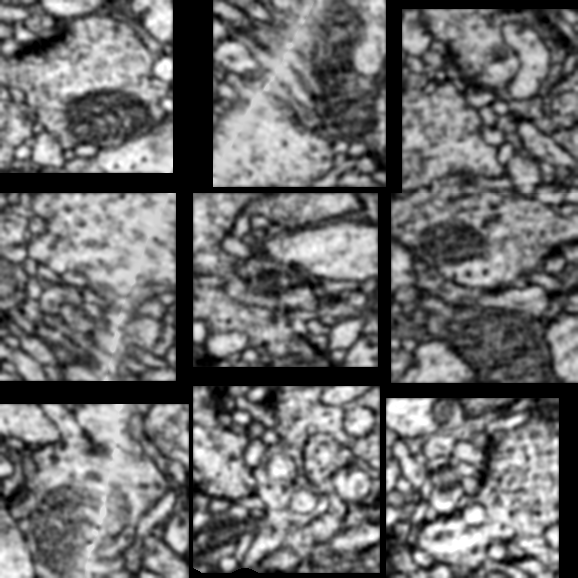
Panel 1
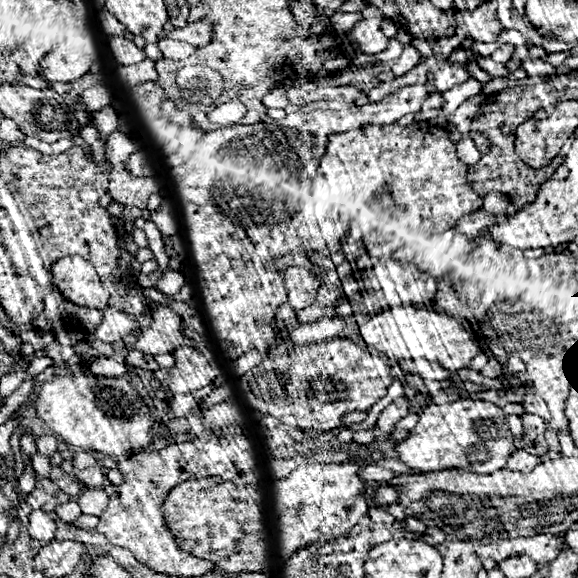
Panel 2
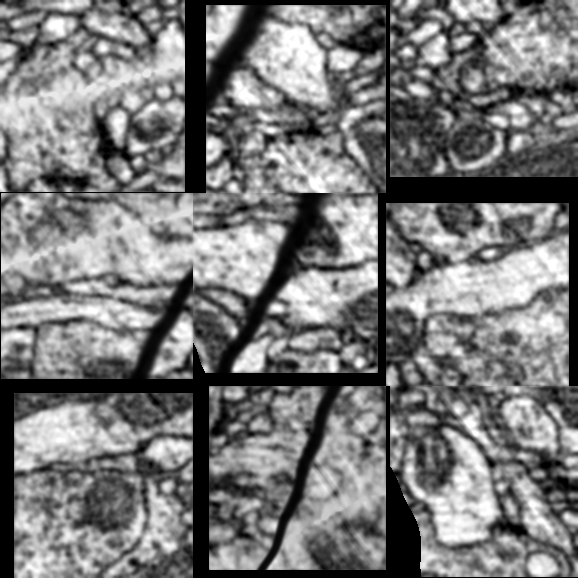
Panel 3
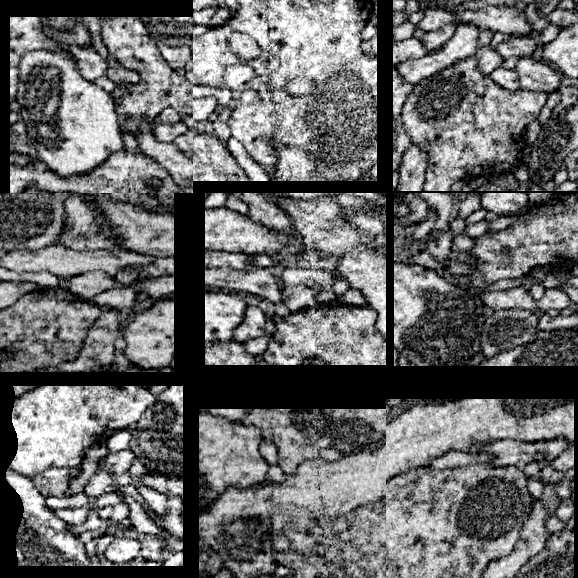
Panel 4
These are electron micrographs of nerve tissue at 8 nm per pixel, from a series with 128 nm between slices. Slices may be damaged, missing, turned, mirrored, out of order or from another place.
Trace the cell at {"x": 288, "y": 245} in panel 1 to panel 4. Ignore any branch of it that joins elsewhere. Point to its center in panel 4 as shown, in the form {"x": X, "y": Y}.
{"x": 168, "y": 325}

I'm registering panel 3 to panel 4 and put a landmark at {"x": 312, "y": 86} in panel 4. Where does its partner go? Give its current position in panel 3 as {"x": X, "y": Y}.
{"x": 326, "y": 477}

